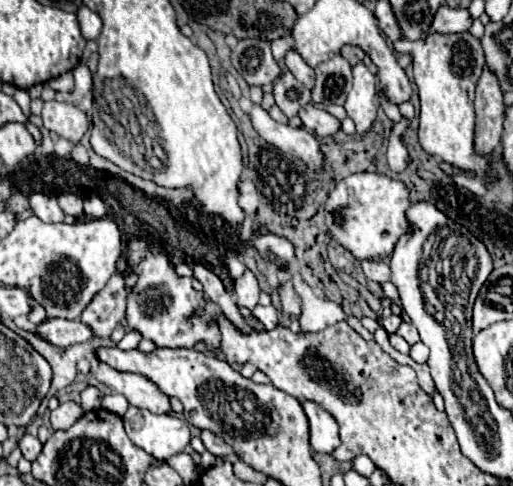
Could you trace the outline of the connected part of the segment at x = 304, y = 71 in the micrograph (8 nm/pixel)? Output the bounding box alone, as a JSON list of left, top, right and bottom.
[285,50,315,90]

